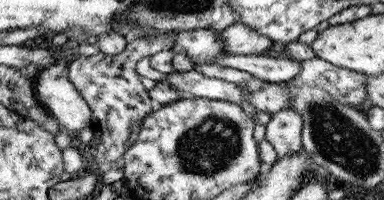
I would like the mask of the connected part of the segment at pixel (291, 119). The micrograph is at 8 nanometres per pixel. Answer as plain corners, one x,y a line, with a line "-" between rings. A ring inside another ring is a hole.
281,109
270,115
265,124
264,139
275,151
276,159
297,153
300,142
301,118
292,109

